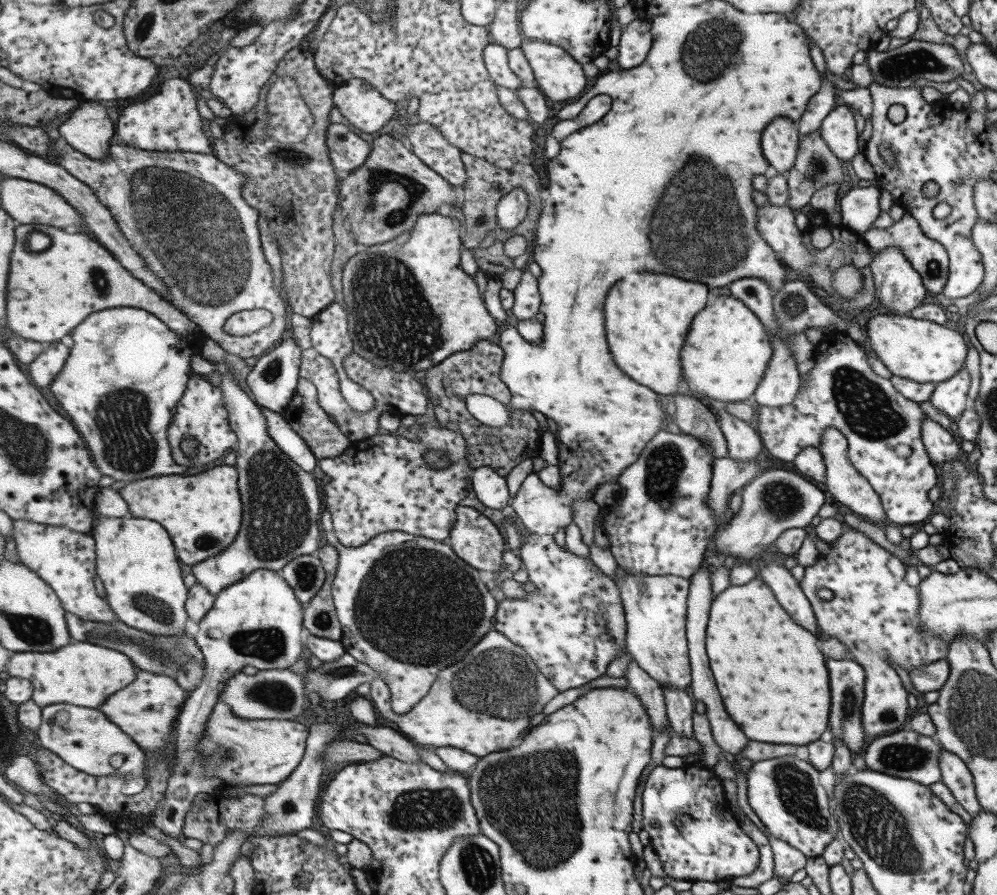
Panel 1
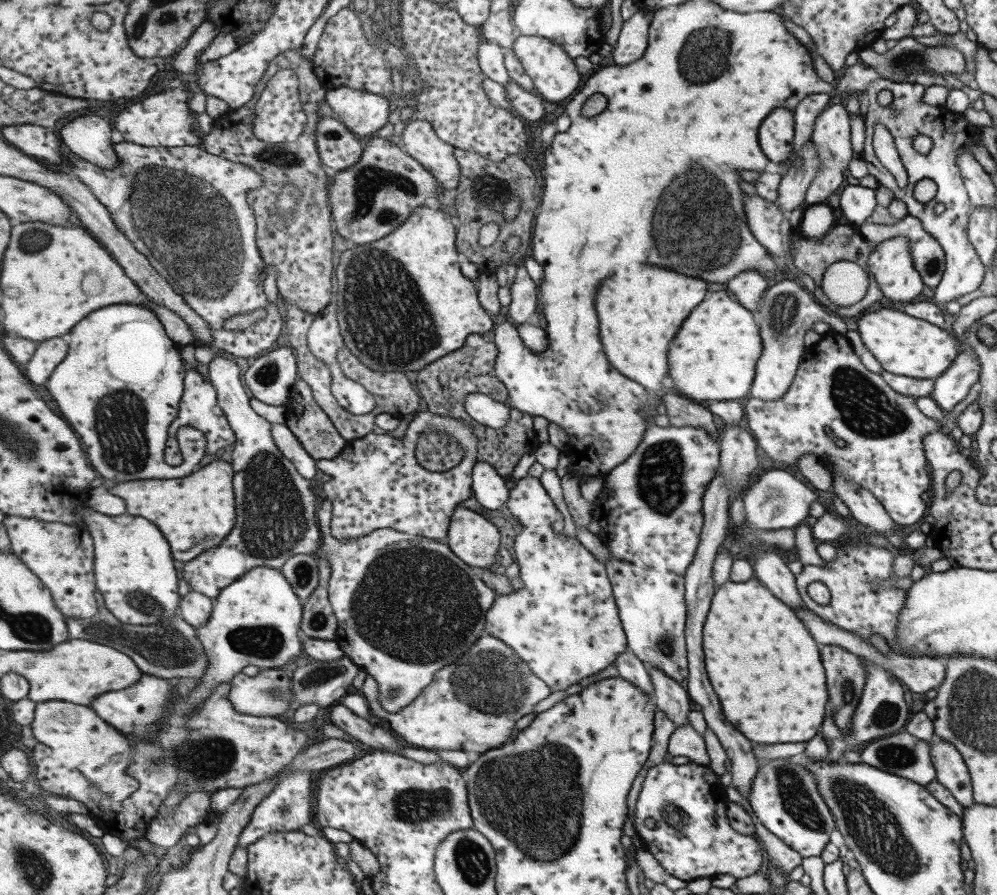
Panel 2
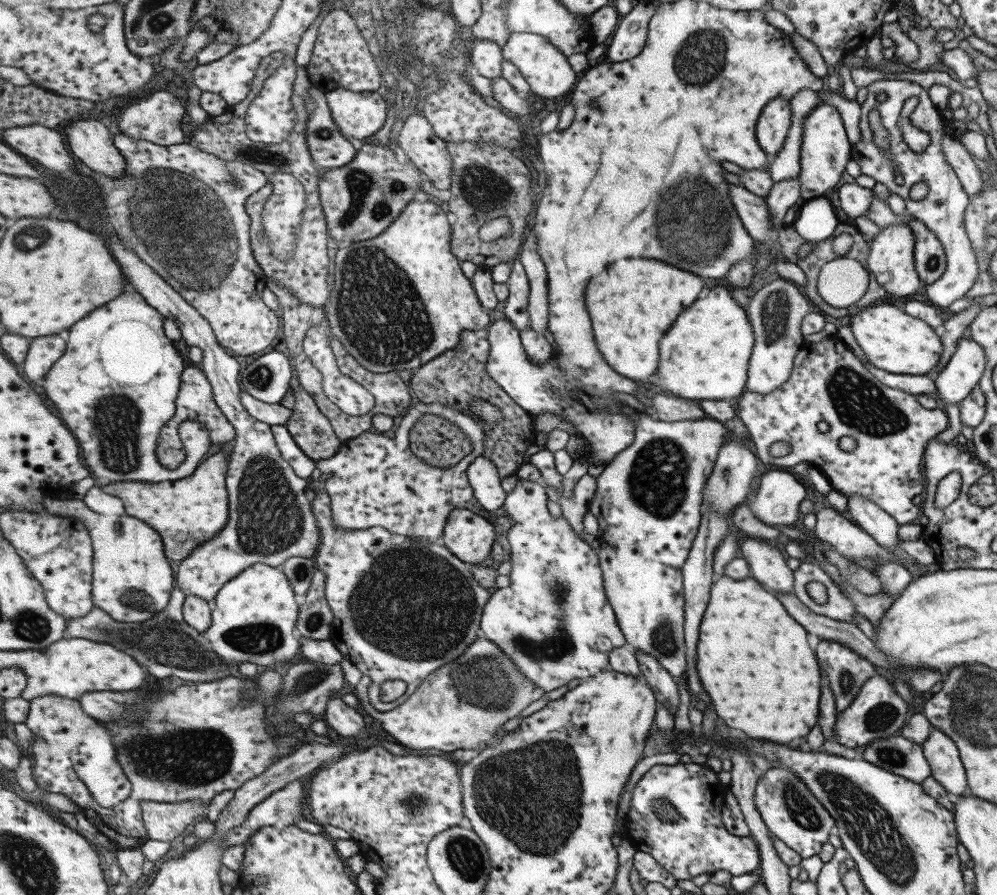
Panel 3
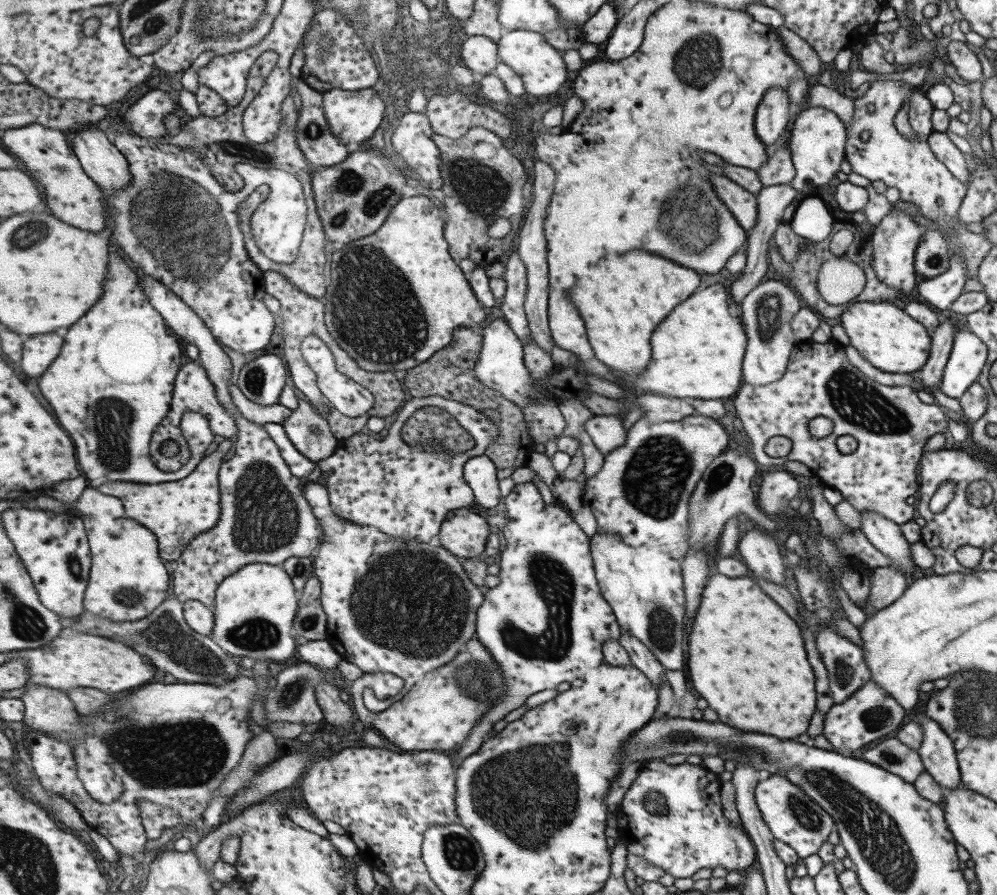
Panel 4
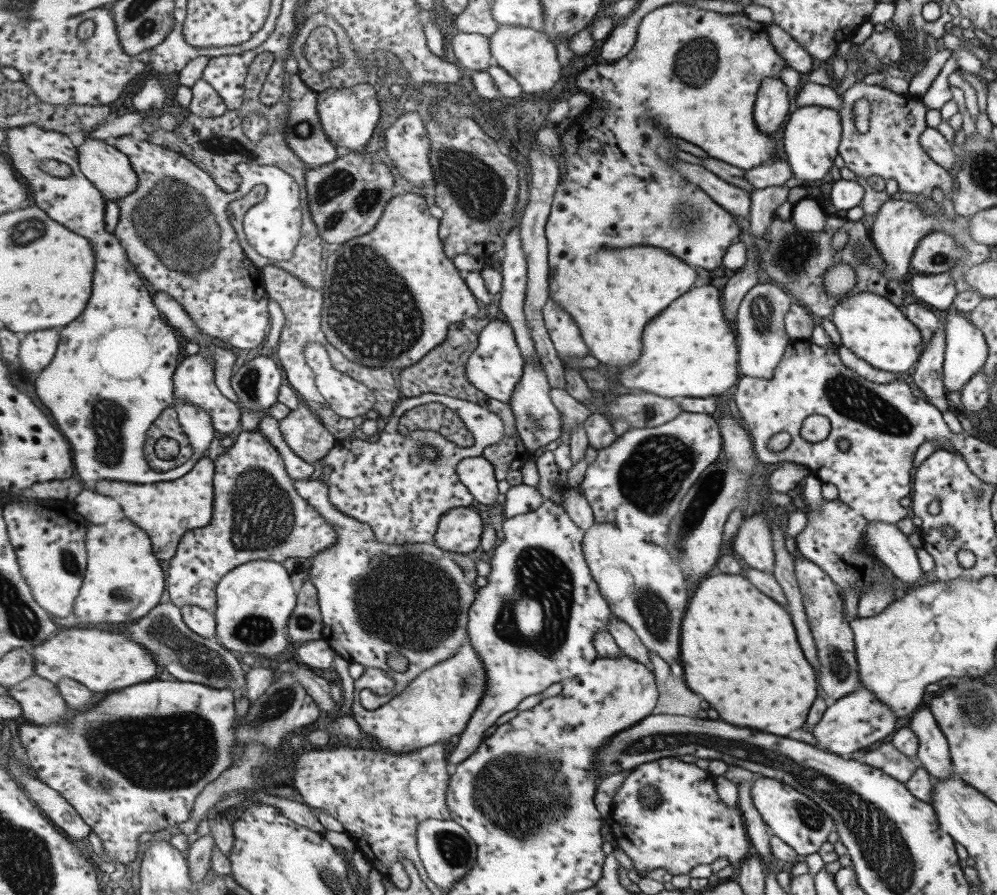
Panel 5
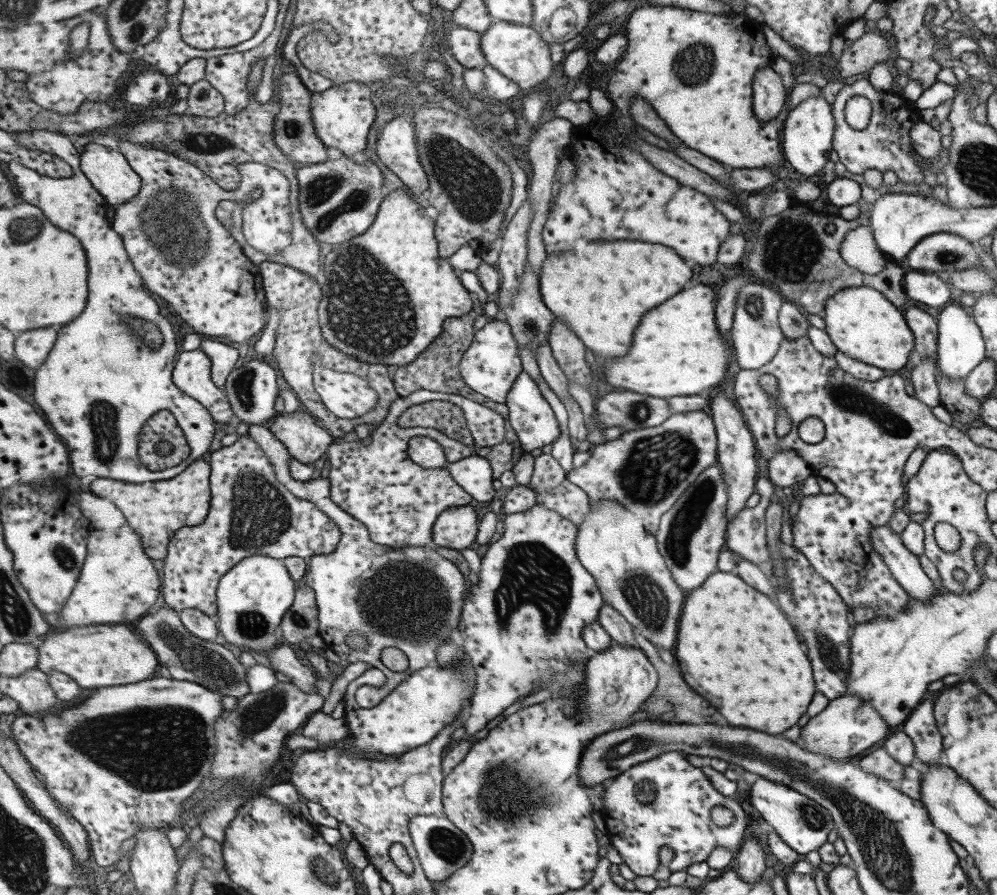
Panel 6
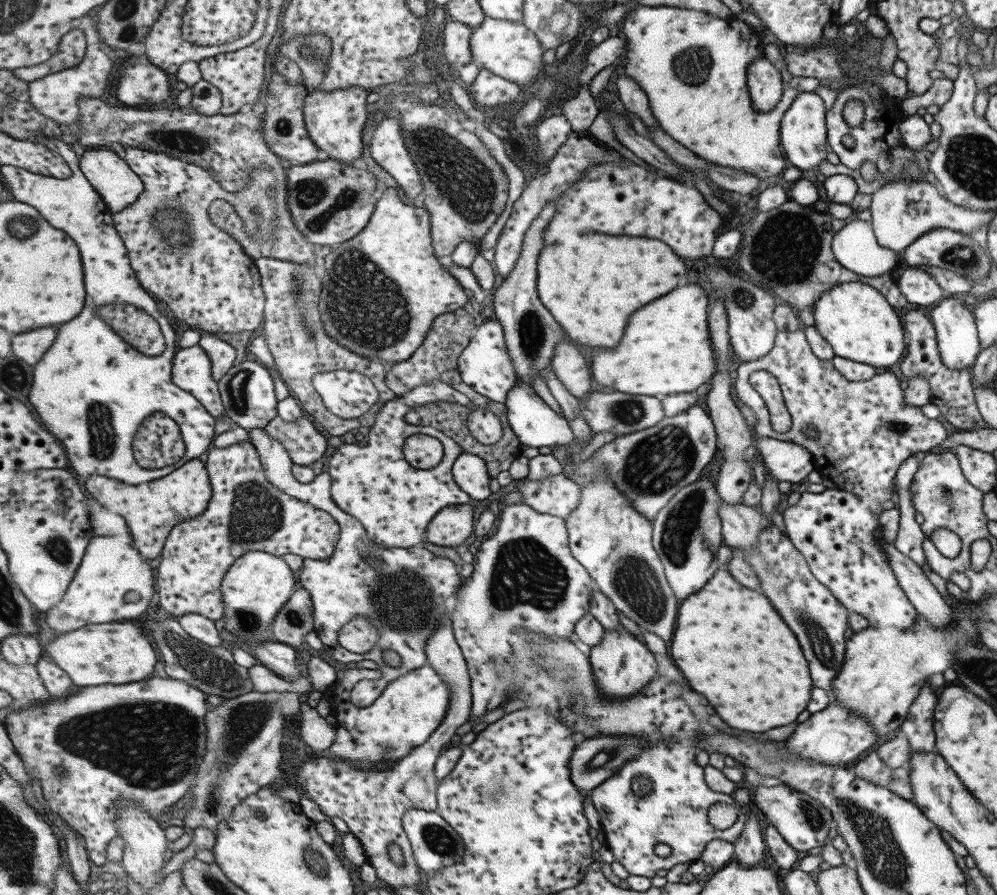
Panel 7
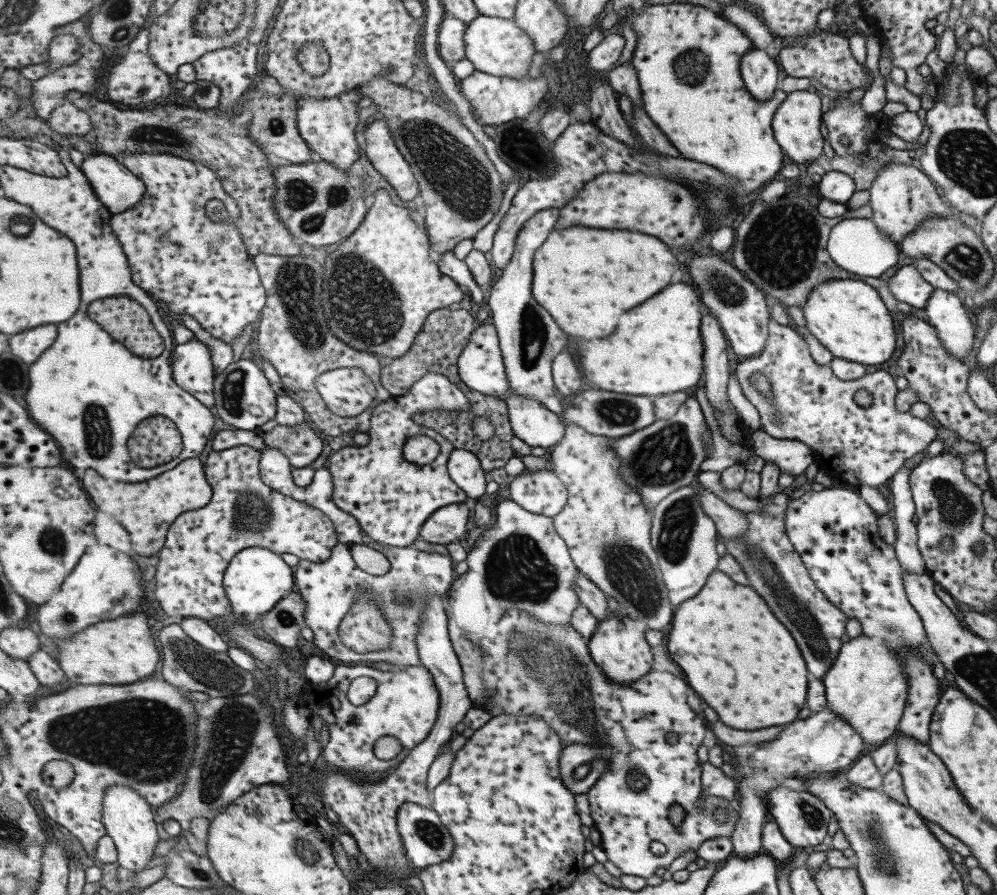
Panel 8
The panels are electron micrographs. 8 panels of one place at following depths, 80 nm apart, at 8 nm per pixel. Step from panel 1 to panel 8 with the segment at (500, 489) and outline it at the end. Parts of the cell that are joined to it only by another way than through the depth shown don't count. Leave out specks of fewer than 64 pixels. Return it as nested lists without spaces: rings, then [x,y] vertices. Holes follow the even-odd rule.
[[[455,450],[450,460],[451,478],[471,498],[479,500],[485,494],[489,473],[483,469],[482,460],[473,452]]]

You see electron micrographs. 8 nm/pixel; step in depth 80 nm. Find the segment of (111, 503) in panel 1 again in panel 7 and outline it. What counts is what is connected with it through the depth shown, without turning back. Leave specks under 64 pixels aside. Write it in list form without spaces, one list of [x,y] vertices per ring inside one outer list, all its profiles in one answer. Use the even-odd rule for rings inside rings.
[[[91,498],[91,526],[95,526],[95,538],[87,547],[82,565],[71,581],[65,596],[46,612],[48,626],[65,634],[79,630],[91,624],[114,623],[138,619],[149,608],[153,598],[153,586],[157,578],[153,576],[151,566],[134,546],[125,518],[103,508],[97,500]]]

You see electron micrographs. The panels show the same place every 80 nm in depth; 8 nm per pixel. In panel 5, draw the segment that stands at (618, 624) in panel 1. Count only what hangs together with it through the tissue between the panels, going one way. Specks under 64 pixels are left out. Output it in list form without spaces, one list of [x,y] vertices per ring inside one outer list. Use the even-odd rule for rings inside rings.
[[[550,496],[533,512],[504,518],[501,529],[504,540],[490,560],[488,583],[477,589],[475,602],[469,611],[468,642],[483,661],[488,676],[486,695],[462,732],[458,745],[450,748],[448,765],[451,775],[455,774],[457,765],[481,746],[486,738],[485,732],[495,724],[495,720],[515,710],[527,696],[539,694],[555,682],[563,684],[587,671],[590,664],[600,657],[595,648],[595,633],[608,631],[610,614],[613,613],[583,554],[582,542],[586,531],[572,522],[562,506],[553,503]]]

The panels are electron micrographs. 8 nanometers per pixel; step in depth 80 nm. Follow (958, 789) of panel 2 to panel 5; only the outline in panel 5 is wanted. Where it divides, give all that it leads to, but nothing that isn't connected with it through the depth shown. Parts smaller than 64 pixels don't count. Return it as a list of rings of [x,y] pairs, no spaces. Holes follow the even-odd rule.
[[[927,707],[917,709],[908,727],[918,742],[915,758],[919,766],[925,769],[931,778],[944,779],[954,776],[947,739],[936,725],[931,711]]]

